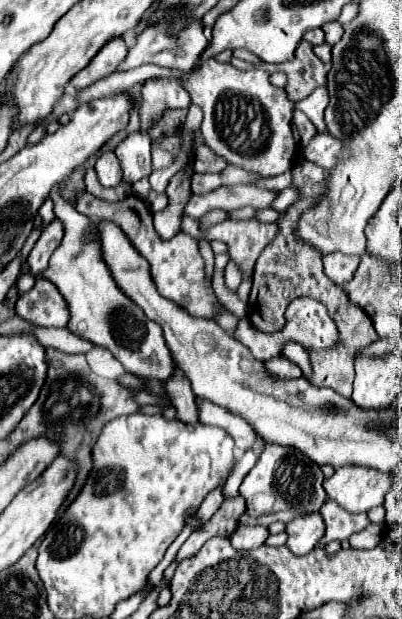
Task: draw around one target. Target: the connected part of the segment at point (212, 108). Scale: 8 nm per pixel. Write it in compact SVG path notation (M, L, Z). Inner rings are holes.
M207 59L197 71L183 73L179 69L163 69L157 65L143 65L139 69L127 73L109 75L83 91L77 93L77 103L89 103L99 97L109 97L121 93L135 83L145 83L149 79L179 79L187 89L191 103L203 109L201 135L203 143L213 149L221 159L231 165L237 165L249 173L257 173L261 177L273 177L289 171L299 157L299 145L293 139L291 117L293 103L287 99L283 89L277 89L269 83L269 73L263 69L239 71L231 63L219 63L215 59Z

